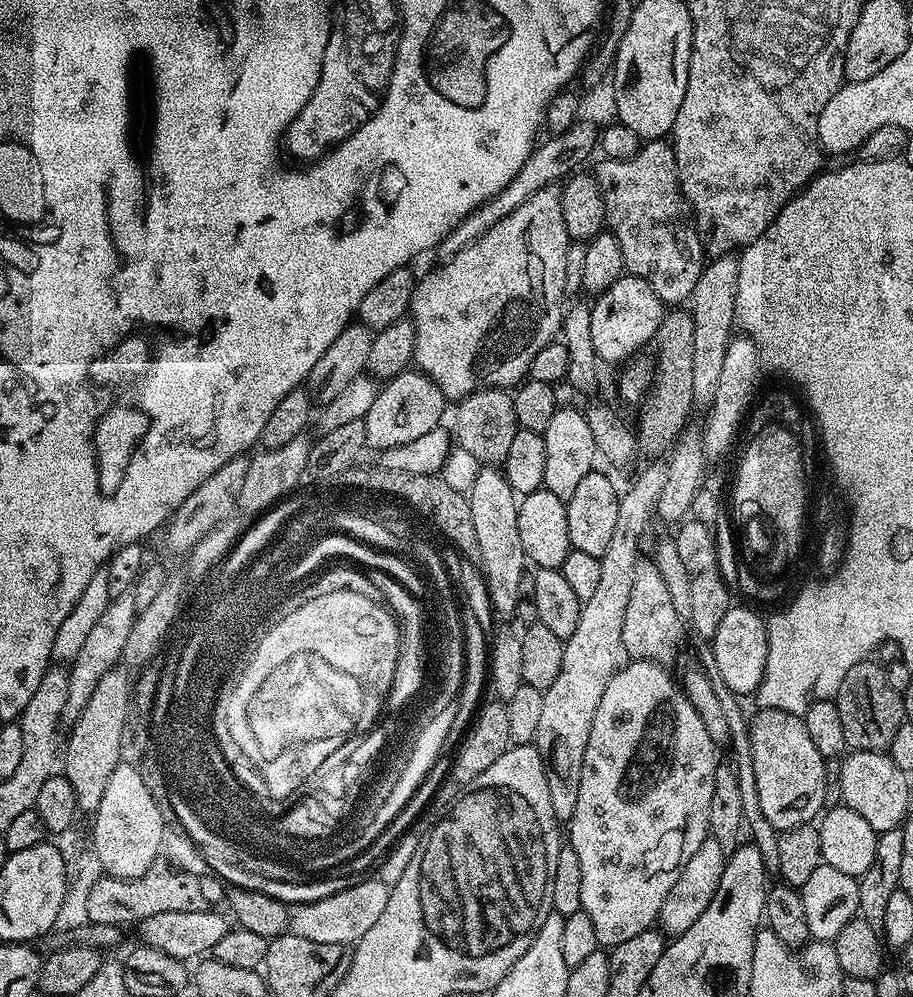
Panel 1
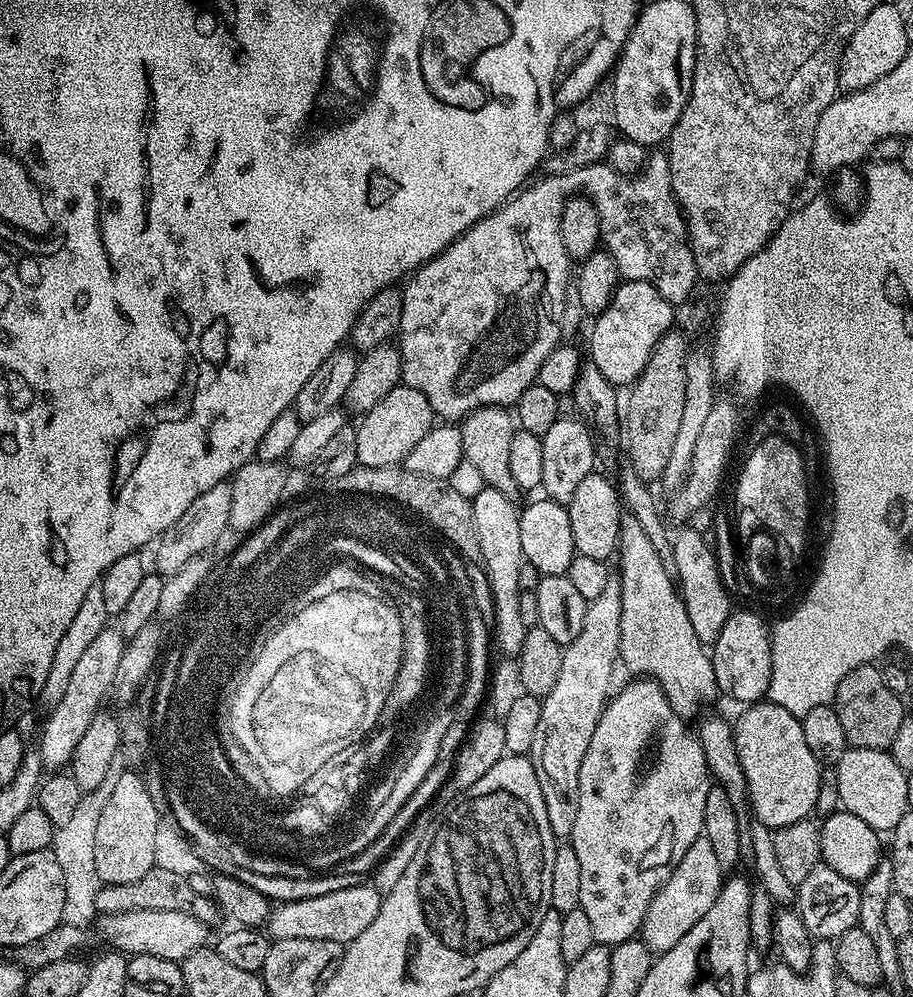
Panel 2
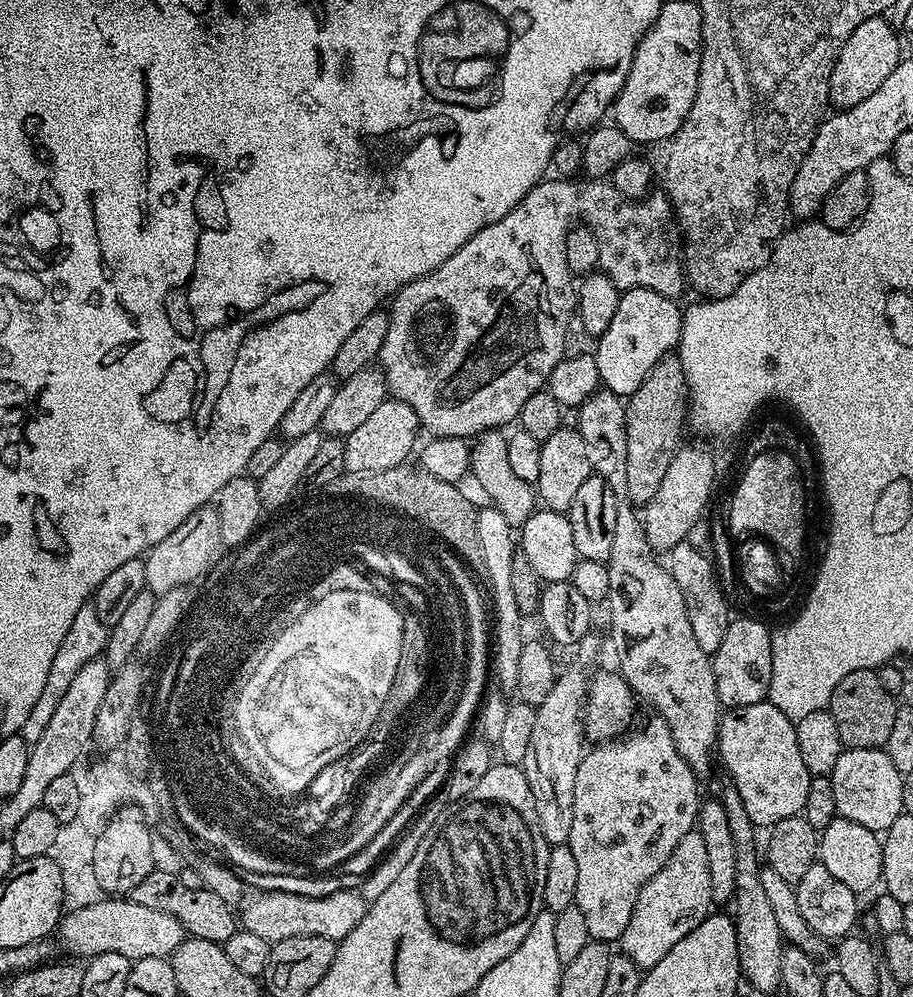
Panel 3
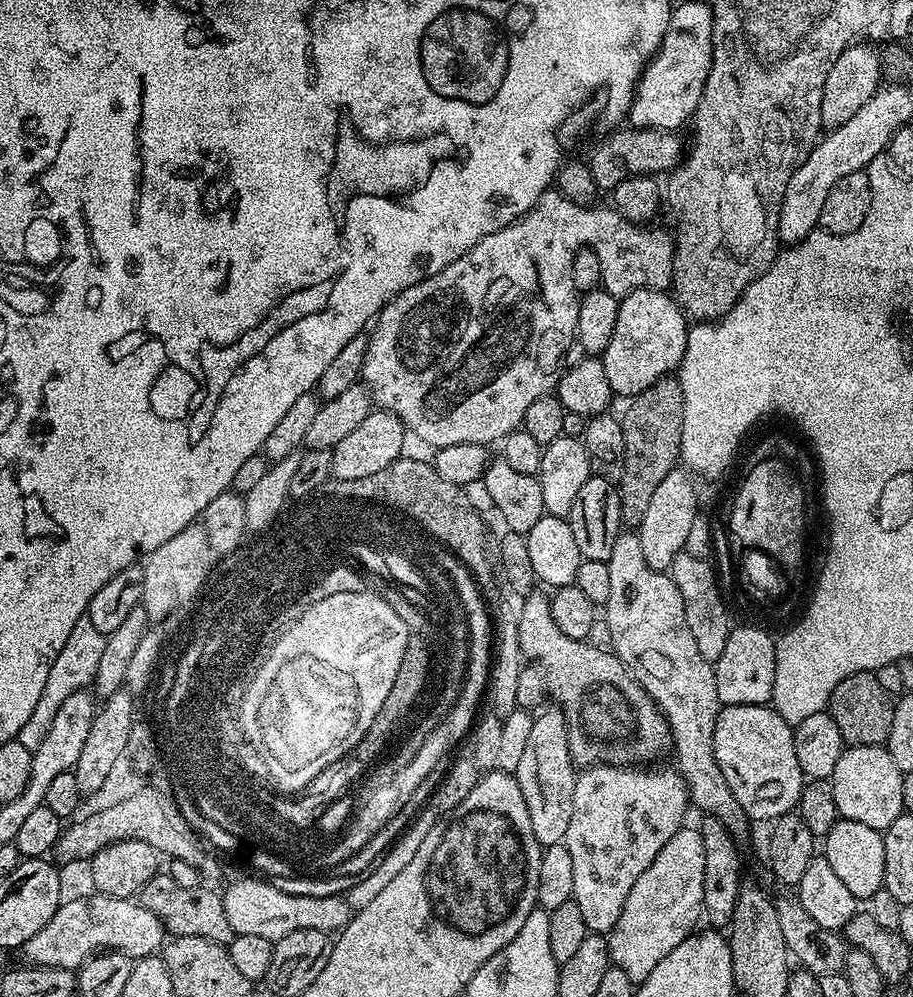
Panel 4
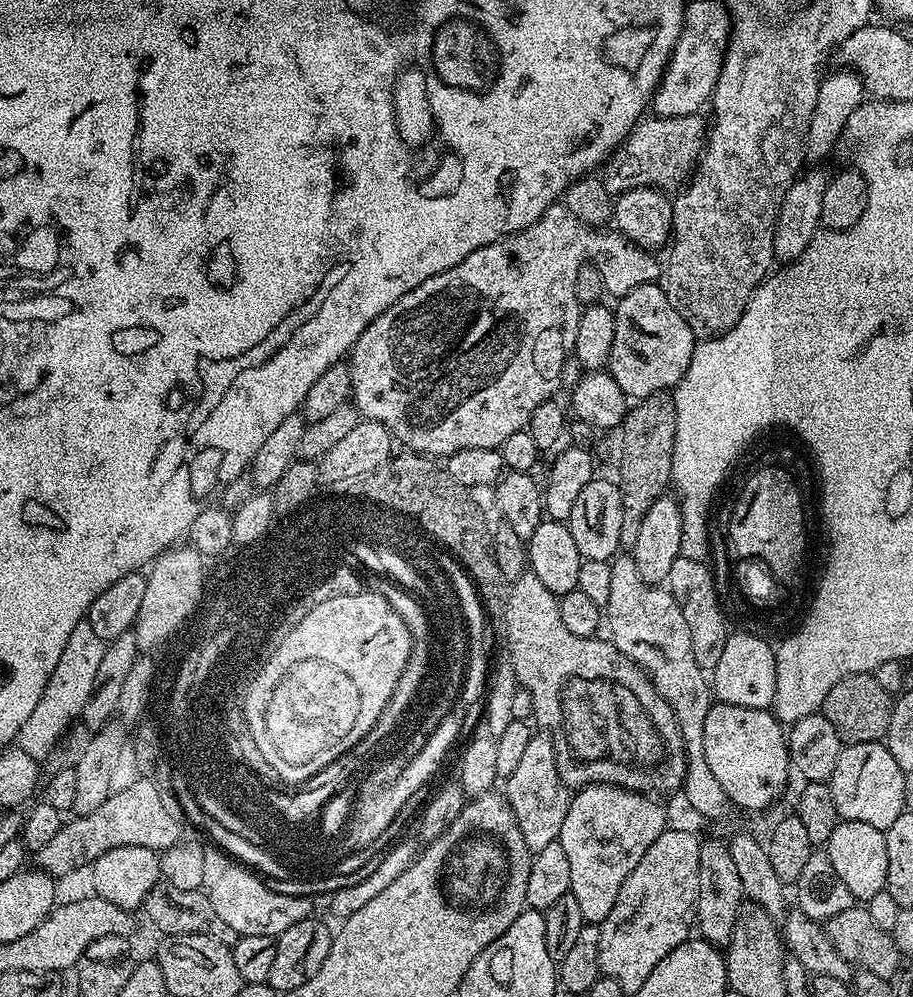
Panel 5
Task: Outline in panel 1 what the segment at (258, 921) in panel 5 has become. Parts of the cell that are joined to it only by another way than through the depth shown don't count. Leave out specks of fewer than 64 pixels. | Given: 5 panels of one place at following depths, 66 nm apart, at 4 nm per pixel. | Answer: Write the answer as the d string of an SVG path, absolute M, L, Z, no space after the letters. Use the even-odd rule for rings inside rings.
M360 878L349 883L346 888L328 897L318 898L304 904L295 905L290 912L290 932L298 938L310 938L310 942L323 944L355 945L357 940L378 922L390 891L389 885L379 878Z

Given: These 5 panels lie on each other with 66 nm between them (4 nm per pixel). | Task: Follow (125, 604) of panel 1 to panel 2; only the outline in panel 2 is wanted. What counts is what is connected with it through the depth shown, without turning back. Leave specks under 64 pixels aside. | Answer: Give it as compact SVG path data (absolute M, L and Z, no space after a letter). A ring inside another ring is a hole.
M107 626L83 651L82 658L75 663L71 671L70 682L67 683L66 694L62 700L50 708L48 721L40 732L40 754L41 765L64 764L71 765L72 755L82 742L82 734L90 730L90 722L94 722L96 713L101 711L104 698L113 691L112 683L114 674L118 674L118 662L122 659L122 650L126 643L126 637L121 634L119 627Z

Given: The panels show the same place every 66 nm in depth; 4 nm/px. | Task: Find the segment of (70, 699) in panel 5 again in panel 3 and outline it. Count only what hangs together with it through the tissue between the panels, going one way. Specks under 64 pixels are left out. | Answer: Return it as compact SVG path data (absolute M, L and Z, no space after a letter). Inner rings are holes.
M91 604L85 605L81 610L78 610L77 617L74 618L73 625L70 626L70 631L58 646L58 651L54 654L54 660L50 664L49 677L46 678L45 689L42 690L41 697L34 704L34 709L30 710L27 715L26 722L20 731L20 735L31 746L36 744L39 738L42 738L42 733L46 730L47 723L50 722L51 715L54 714L55 707L61 702L62 697L66 694L67 687L73 682L74 677L78 674L86 663L97 659L102 653L105 646L108 644L108 628L104 625L96 608Z

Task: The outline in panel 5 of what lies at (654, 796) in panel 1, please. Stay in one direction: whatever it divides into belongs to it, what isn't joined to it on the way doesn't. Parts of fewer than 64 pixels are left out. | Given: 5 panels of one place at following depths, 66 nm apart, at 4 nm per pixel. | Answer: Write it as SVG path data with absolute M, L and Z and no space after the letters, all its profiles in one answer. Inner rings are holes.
M587 784L569 799L558 843L570 865L570 894L582 909L582 918L601 925L618 902L622 882L642 861L646 850L669 827L659 799L642 792L615 788L612 784Z

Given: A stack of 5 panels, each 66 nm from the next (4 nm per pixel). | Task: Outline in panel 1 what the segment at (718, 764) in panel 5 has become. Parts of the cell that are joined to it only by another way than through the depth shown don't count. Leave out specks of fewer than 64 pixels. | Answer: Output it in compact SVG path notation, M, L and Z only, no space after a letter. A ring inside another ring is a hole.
M765 708L757 713L748 732L748 752L752 755L750 763L762 814L777 830L813 823L825 807L825 756L814 746L814 742L810 742L810 734L806 734L801 717L777 708Z

